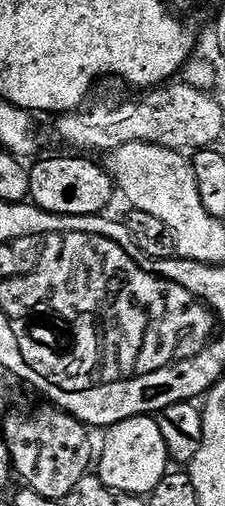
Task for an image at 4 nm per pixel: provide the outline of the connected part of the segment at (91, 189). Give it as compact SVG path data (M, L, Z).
M91 157L48 158L45 162L37 161L33 170L26 174L26 194L31 205L48 214L58 214L66 218L84 218L88 214L107 211L107 202L113 191L112 181L108 179L102 166L91 162Z

